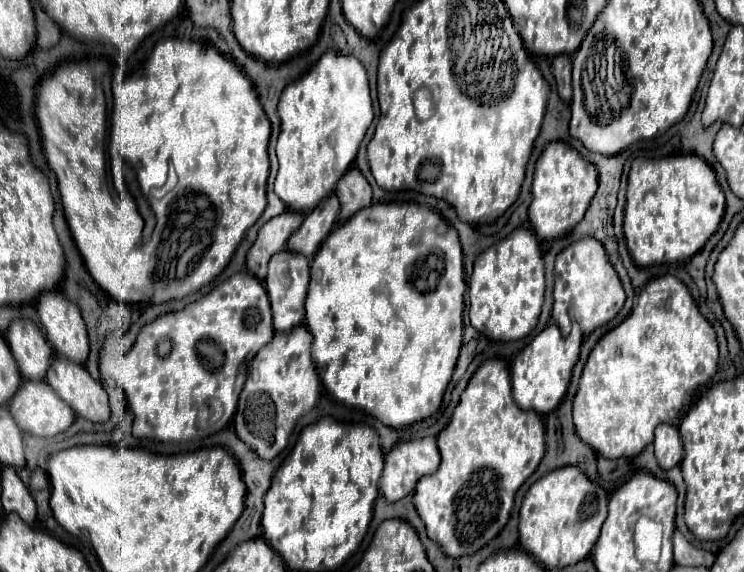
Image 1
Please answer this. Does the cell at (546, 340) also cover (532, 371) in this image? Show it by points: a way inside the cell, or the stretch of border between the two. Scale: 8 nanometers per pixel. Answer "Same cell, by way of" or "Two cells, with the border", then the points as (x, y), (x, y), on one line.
Same cell, by way of (543, 356)

